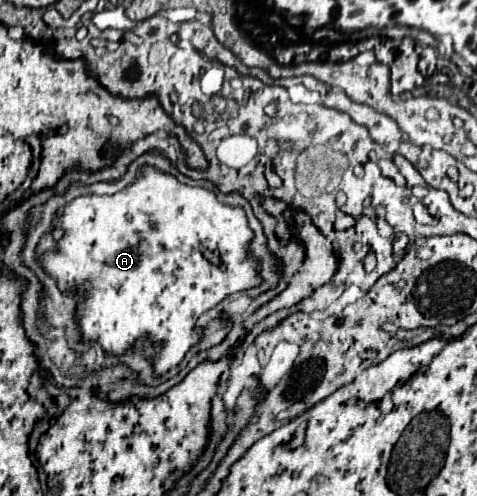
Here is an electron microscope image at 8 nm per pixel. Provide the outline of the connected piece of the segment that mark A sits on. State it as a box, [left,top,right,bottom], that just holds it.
[37,167,261,375]

